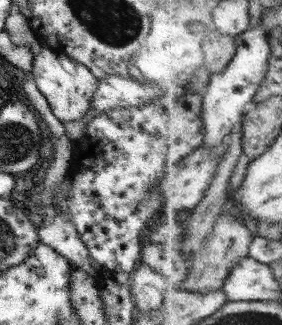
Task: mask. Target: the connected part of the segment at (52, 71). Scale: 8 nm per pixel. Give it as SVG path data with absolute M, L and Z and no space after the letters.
M42 47L40 50L35 49L30 73L36 89L44 96L52 115L59 122L76 122L80 117L87 118L91 97L97 88L98 79L85 65L73 61L57 50Z

